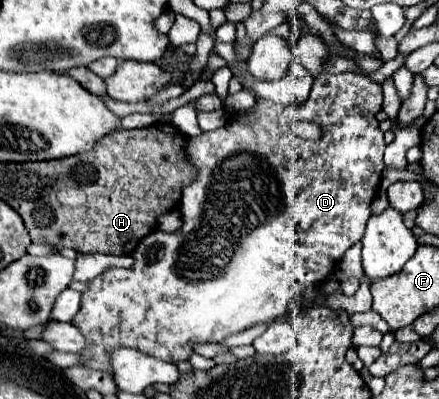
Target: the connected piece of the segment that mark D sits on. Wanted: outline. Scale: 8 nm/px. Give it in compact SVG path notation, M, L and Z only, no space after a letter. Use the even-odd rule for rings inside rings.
M341 72L341 74L319 74L315 78L315 84L311 88L309 98L299 104L299 106L283 106L265 98L257 98L255 106L253 106L253 118L251 120L237 120L237 118L229 118L225 126L213 130L213 132L203 132L199 136L191 136L187 138L187 146L185 146L185 156L187 160L195 166L197 170L197 178L183 188L183 198L179 210L183 216L183 226L175 232L161 232L155 230L153 234L145 236L137 250L133 252L135 258L135 266L129 270L119 270L119 268L109 268L105 272L101 272L89 290L83 292L83 304L81 310L77 312L77 316L73 318L73 324L77 328L83 328L83 332L87 332L87 338L91 340L91 348L87 348L87 352L83 352L81 356L87 360L85 366L95 368L95 370L105 370L111 372L111 368L107 368L107 348L117 348L117 346L127 346L127 348L139 348L141 352L165 352L165 354L151 354L157 356L161 360L167 362L179 362L179 360L187 360L193 354L193 344L195 342L221 342L225 336L235 334L239 330L245 330L253 324L259 322L273 322L275 318L279 318L281 314L287 312L287 306L291 304L291 300L301 300L303 292L311 286L319 288L339 266L343 254L363 238L365 232L365 224L371 216L369 204L379 188L379 180L381 180L381 170L383 170L383 150L385 150L385 140L383 140L383 132L379 128L379 122L375 118L375 114L381 110L383 104L383 92L381 92L381 84L373 82L367 74L357 74L357 72ZM297 120L307 120L313 122L321 128L321 138L319 140L303 140L299 136L295 136L295 132L291 130L291 124Z

